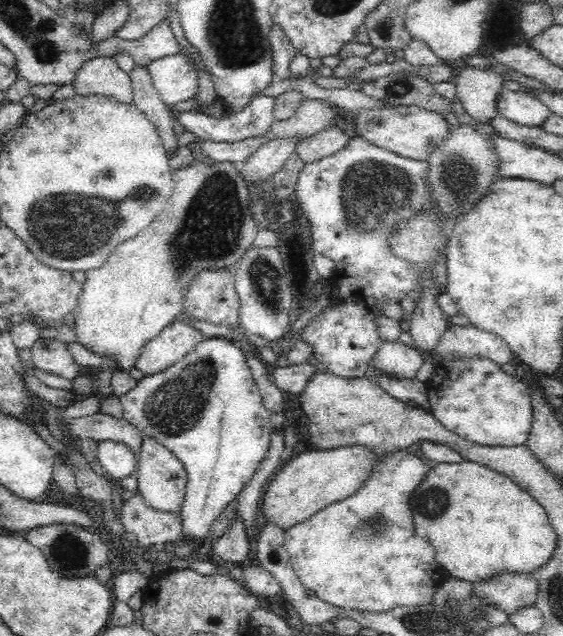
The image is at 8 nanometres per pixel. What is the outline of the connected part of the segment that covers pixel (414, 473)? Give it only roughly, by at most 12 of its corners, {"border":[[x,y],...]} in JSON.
{"border":[[397,451],[284,531],[305,590],[341,609],[430,605],[445,569]]}

